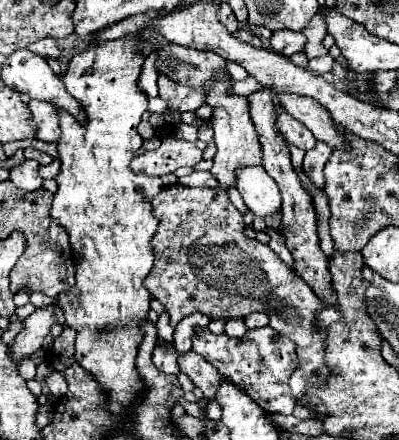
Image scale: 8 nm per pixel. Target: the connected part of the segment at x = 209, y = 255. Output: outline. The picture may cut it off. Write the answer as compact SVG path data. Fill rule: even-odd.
M169 185L161 189L151 205L153 215L159 221L159 229L153 237L155 267L145 279L145 287L167 307L171 327L175 327L183 317L195 311L223 321L237 317L243 319L255 311L263 311L269 315L269 327L297 343L299 367L291 375L291 393L297 401L305 397L311 385L309 379L313 375L317 375L321 383L331 375L325 365L325 329L317 325L317 313L323 309L323 303L313 293L313 289L297 273L293 273L293 269L285 265L277 253L271 251L269 245L263 245L257 239L249 239L245 235L243 215L233 207L225 189L191 189L183 185Z

